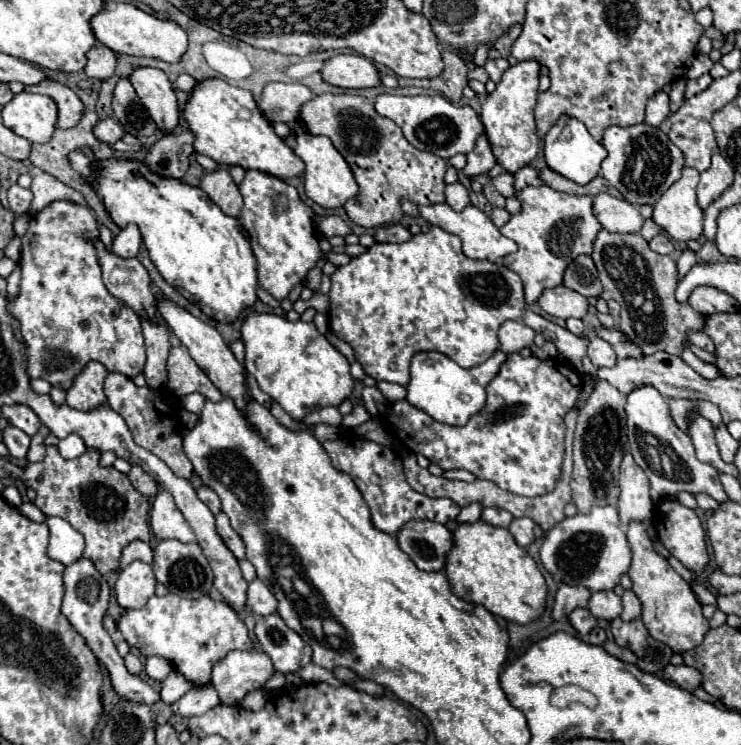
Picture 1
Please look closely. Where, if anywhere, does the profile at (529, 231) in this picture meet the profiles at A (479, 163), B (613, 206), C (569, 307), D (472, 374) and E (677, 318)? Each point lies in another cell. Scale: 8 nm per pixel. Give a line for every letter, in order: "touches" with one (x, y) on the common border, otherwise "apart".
A: apart
B: touches (595, 215)
C: touches (548, 288)
D: apart
E: touches (593, 241)

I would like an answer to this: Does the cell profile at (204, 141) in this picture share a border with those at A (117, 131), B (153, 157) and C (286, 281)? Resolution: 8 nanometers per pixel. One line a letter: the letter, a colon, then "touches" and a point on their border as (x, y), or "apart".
A: apart
B: touches (194, 140)
C: touches (266, 172)

